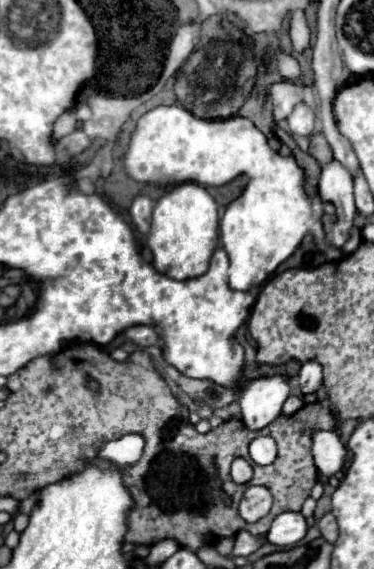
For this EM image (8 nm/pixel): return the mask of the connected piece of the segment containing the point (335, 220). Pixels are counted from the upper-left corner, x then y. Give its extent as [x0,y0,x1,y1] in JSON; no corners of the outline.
[320,160,356,250]

